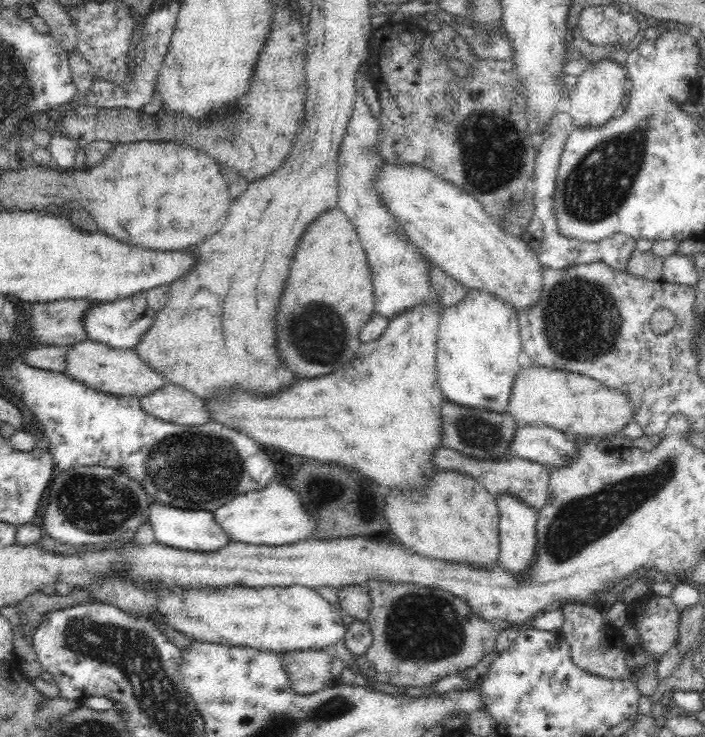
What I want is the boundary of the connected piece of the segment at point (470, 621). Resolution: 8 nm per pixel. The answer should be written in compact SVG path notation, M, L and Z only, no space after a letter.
M369 582L367 586L372 602L366 621L372 629L374 644L366 652L366 657L372 664L372 680L403 687L412 693L424 692L432 682L474 666L495 650L500 632L507 628L502 621L490 623L478 619L462 599L438 588L421 588L412 584L394 585L388 582Z

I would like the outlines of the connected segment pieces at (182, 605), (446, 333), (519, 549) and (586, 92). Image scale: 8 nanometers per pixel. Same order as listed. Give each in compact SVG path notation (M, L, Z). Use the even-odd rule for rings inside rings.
M111 578L98 580L94 586L90 586L89 592L95 598L96 603L108 603L128 612L130 616L144 616L148 618L150 612L158 610L162 613L162 620L168 622L178 632L190 636L191 640L198 642L215 642L220 645L238 646L258 649L261 652L294 651L330 651L341 640L345 640L346 625L342 623L341 607L334 607L325 598L322 598L316 590L293 585L287 588L228 588L226 590L183 590L182 588L170 588L164 592L146 593L129 578Z
M466 288L466 296L444 309L437 334L437 381L443 397L468 408L484 408L504 413L516 372L521 368L518 356L523 351L518 310L499 296L480 288Z
M504 492L496 497L499 511L499 557L498 562L514 577L522 575L535 556L537 513L525 501Z
M602 60L598 64L589 65L574 88L568 89L567 98L570 100L568 112L575 127L603 127L610 119L615 118L614 113L622 106L625 90L628 88L627 68L618 62Z

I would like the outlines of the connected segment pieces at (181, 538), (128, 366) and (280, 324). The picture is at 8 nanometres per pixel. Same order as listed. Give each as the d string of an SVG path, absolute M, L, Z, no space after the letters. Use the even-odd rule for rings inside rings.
M152 502L147 509L147 525L154 533L154 539L159 544L169 548L178 548L186 551L215 552L226 547L231 539L218 525L214 514L204 511L188 511L173 506Z
M88 338L65 347L63 373L71 379L90 385L95 391L117 397L134 396L139 399L167 384L164 375L142 363L134 349L112 348Z
M338 206L319 214L294 250L275 313L274 350L298 379L310 379L343 369L357 355L359 328L374 311L372 279L356 229ZM320 268L326 270L324 278L320 278Z

